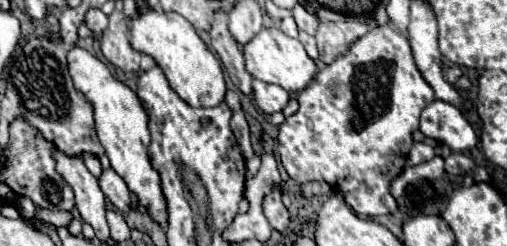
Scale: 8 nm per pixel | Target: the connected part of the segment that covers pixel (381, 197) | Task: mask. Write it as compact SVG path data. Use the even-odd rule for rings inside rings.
M377 26L373 28L369 34L365 34L363 38L359 38L357 42L353 42L353 46L349 48L349 52L341 58L337 58L333 64L321 68L317 72L317 76L313 78L313 82L299 94L299 112L285 118L285 122L281 124L279 128L279 136L277 136L277 154L279 154L279 160L285 168L285 172L295 180L295 182L311 182L311 180L323 180L327 182L329 186L333 186L333 190L341 192L345 202L355 210L357 216L383 216L383 214L393 214L397 212L397 202L395 198L391 196L389 188L391 188L391 182L403 172L405 168L405 162L407 162L407 152L411 150L411 144L413 144L413 132L419 128L419 114L421 110L431 104L435 100L433 96L433 90L431 86L425 82L425 78L421 76L421 72L417 70L415 62L413 62L413 54L411 54L411 46L409 46L409 40L397 32L393 32L389 26Z

